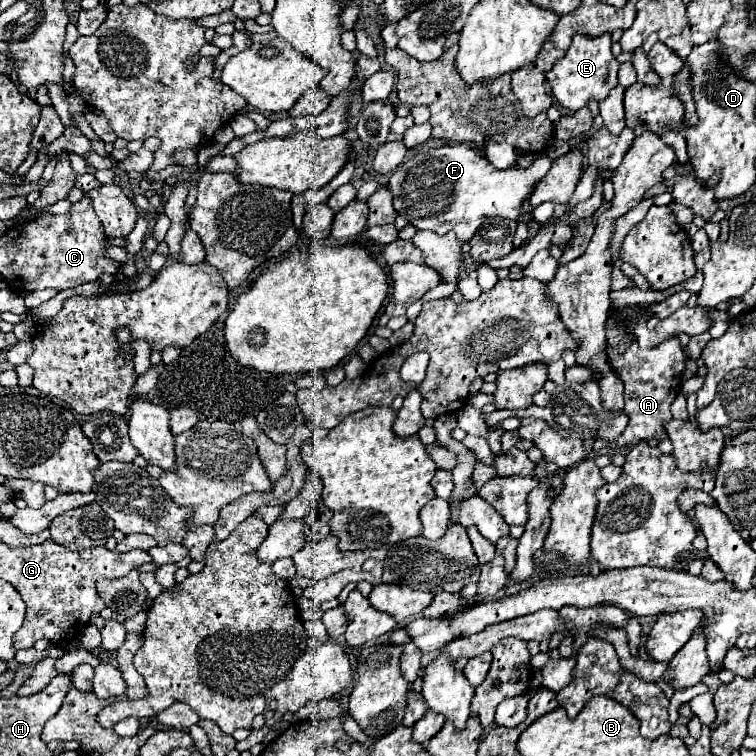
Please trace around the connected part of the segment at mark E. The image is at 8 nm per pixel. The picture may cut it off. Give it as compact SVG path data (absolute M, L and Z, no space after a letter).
M577 34L571 42L571 48L567 50L565 58L561 58L549 72L547 72L547 82L551 86L553 96L557 102L569 110L581 110L587 106L589 100L605 100L609 90L615 88L617 82L617 70L619 62L615 60L611 52L611 34L603 34L597 38L589 38L583 34Z

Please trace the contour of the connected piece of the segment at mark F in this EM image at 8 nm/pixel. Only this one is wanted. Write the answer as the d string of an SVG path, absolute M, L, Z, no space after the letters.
M469 144L441 146L419 152L399 164L389 180L389 190L395 194L393 206L397 214L407 218L417 230L433 230L439 236L455 232L457 240L467 244L485 218L501 216L517 220L523 202L547 174L549 166L551 158L547 154L539 154L529 168L513 164L507 170L499 170Z

